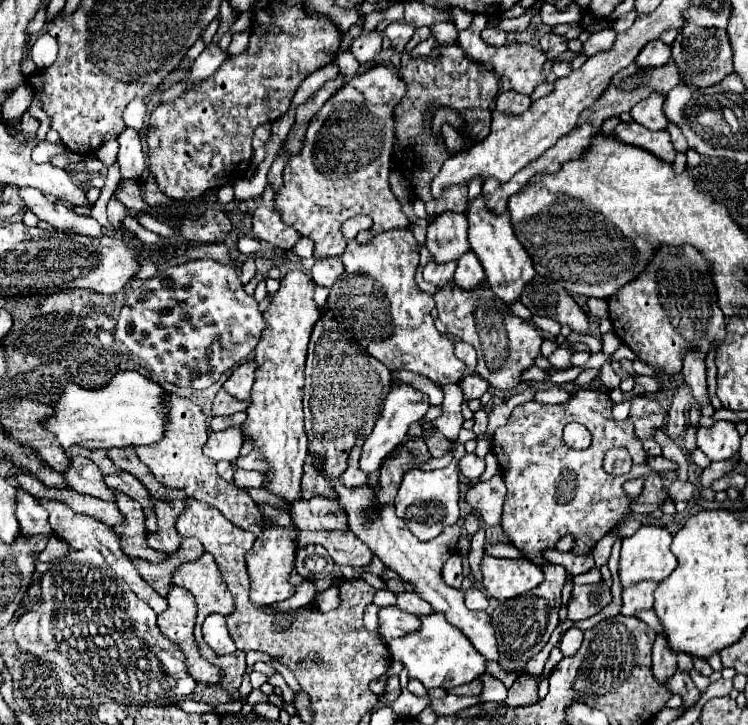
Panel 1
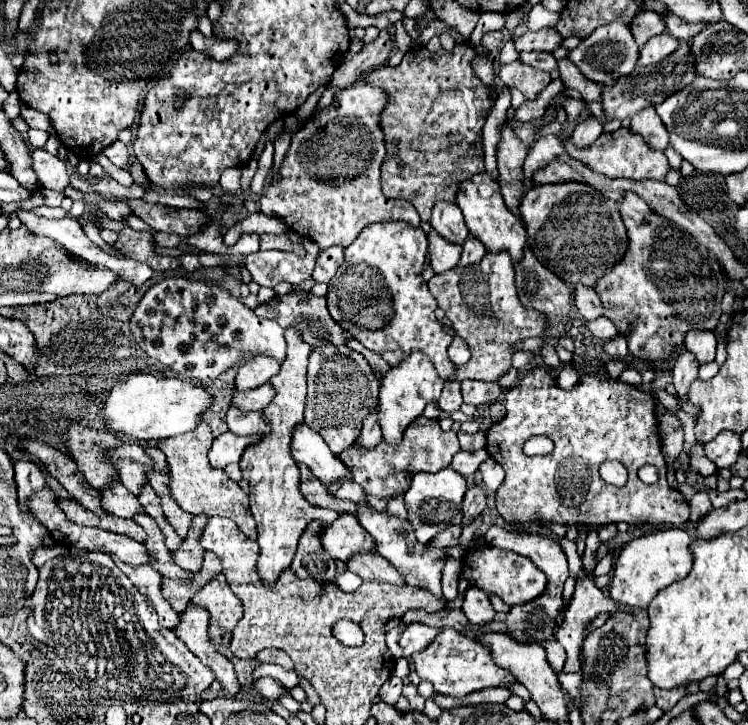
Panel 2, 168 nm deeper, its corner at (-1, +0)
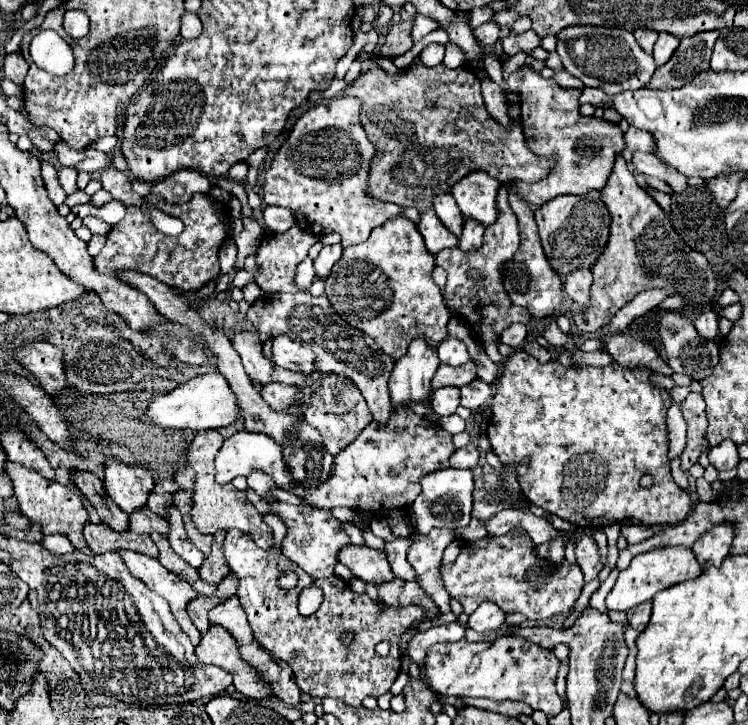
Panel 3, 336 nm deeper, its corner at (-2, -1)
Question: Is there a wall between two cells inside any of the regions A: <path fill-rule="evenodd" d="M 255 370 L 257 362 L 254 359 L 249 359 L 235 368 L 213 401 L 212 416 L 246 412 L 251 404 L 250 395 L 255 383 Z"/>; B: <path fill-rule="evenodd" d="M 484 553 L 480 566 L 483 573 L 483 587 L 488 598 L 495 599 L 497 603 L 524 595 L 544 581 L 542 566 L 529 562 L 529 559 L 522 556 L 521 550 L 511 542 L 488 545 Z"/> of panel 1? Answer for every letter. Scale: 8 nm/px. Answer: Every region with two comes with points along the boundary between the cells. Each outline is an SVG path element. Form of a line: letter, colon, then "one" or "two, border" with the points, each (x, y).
A: two, border (222, 388), (236, 398), (249, 400)
B: two, border (485, 554), (504, 558), (518, 558), (522, 556)

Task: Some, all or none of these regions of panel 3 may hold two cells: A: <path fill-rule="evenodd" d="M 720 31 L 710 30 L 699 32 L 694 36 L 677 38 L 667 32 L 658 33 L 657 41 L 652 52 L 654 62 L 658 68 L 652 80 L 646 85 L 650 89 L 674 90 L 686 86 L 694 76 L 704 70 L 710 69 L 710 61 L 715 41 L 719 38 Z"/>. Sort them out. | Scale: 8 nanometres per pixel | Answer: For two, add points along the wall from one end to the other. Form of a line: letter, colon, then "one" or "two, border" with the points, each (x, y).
A: two, border (680, 39), (670, 58), (658, 66)

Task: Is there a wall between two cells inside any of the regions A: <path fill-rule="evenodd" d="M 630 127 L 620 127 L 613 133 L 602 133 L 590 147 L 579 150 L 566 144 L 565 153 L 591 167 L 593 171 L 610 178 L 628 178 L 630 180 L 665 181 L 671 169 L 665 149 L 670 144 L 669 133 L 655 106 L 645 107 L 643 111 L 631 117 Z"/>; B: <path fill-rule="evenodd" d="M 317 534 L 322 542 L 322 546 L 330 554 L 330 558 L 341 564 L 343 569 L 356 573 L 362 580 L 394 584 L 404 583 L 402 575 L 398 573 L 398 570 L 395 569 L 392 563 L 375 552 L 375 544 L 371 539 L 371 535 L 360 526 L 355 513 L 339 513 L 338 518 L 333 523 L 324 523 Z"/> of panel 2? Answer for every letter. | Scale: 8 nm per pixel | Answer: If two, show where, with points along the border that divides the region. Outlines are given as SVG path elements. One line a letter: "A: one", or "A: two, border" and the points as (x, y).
A: two, border (628, 128), (633, 132), (637, 132), (653, 148), (664, 150)
B: two, border (374, 550), (363, 550), (352, 554), (341, 564)

